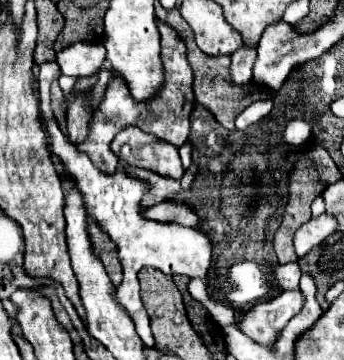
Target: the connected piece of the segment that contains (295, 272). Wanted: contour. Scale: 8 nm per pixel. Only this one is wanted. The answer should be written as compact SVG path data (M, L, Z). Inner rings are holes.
M289 262L285 266L277 266L275 268L275 278L279 282L279 286L283 290L291 290L291 288L299 288L299 278L301 278L301 270L297 262Z

